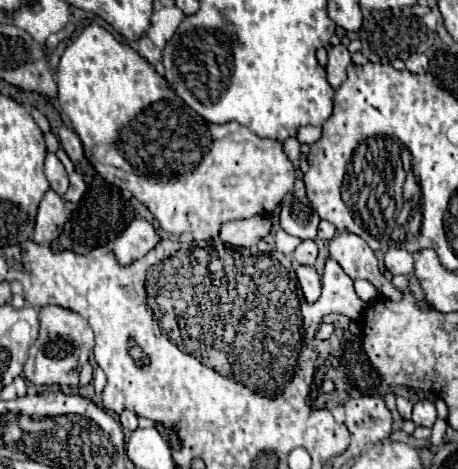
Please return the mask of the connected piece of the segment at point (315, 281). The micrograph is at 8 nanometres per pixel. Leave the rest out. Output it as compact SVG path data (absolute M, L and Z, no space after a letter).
M296 266L296 274L298 274L306 302L310 302L310 304L316 302L320 298L320 290L322 290L320 276L316 274L316 270L312 266Z

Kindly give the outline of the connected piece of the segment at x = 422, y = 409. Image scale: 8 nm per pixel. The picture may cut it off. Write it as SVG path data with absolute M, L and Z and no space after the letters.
M428 400L424 402L416 402L414 404L414 410L412 410L412 422L416 426L426 426L426 428L432 428L436 420L436 406Z

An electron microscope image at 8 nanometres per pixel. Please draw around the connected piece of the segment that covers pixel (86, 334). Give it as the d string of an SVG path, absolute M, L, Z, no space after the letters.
M44 306L40 308L40 334L30 348L30 358L24 364L26 380L34 384L60 386L60 388L78 388L80 374L80 358L88 360L94 344L94 334L88 322L62 306Z

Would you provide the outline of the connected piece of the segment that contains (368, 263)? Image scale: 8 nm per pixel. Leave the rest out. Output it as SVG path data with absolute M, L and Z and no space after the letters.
M352 232L336 234L330 240L330 258L334 258L352 280L364 278L372 282L380 294L386 294L386 298L400 300L400 290L392 288L392 284L382 276L372 248L360 236Z

